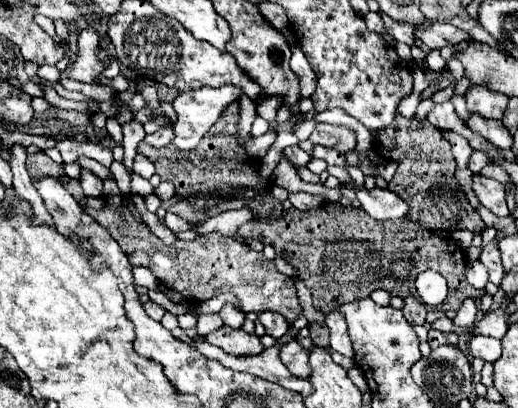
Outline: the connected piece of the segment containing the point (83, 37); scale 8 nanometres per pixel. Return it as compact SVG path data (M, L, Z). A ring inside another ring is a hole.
M92 26L84 28L78 38L78 54L62 74L72 80L98 84L96 76L104 72L104 62L98 58L98 40L100 38Z

